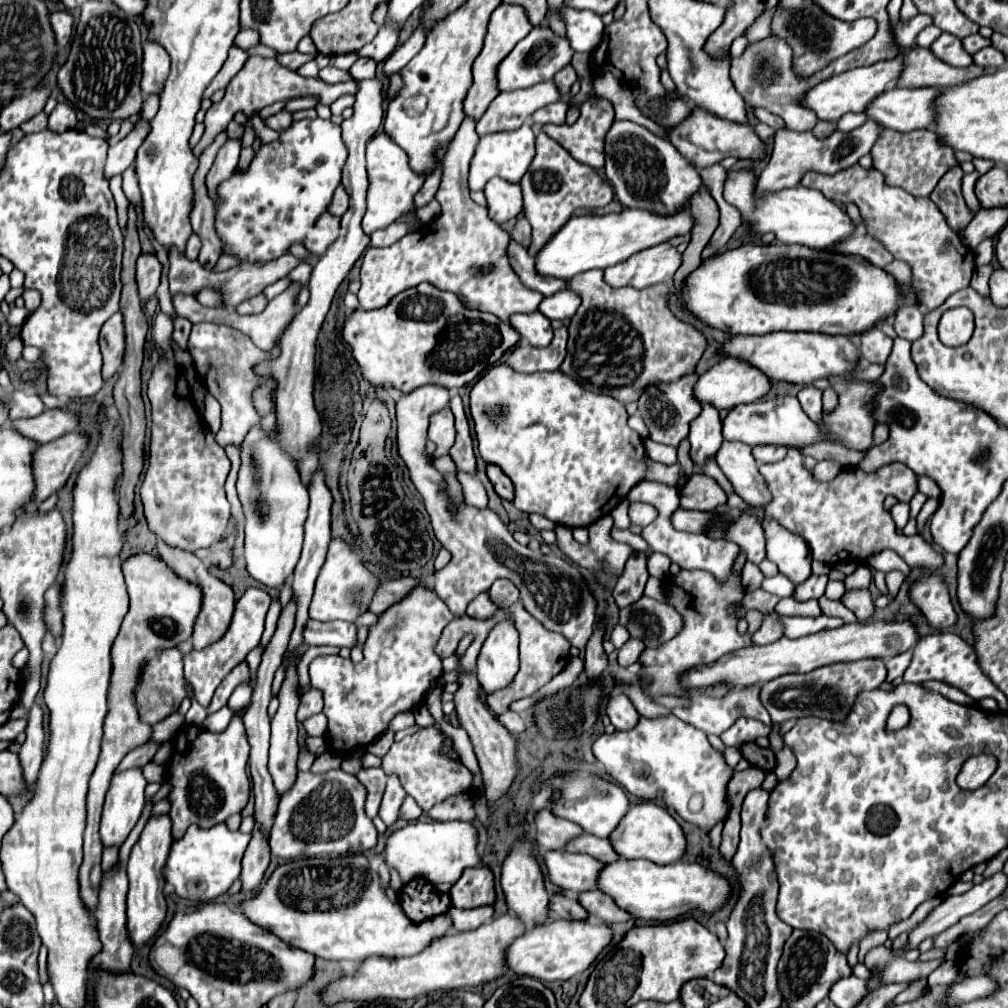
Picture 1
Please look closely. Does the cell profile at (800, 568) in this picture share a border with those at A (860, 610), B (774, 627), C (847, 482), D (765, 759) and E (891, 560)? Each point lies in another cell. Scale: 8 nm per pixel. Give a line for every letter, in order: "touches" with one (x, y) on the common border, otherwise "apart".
A: apart
B: apart
C: touches (791, 532)
D: apart
E: apart

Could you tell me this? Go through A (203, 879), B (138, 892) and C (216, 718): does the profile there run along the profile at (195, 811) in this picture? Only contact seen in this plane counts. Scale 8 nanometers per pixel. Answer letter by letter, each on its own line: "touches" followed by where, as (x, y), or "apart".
A: touches (199, 827)
B: touches (171, 827)
C: touches (221, 730)

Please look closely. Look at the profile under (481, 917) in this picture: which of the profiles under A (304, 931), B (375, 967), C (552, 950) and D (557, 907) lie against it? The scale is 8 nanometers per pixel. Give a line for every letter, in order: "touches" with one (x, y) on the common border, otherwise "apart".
A: touches (450, 918)
B: touches (473, 928)
C: apart
D: apart

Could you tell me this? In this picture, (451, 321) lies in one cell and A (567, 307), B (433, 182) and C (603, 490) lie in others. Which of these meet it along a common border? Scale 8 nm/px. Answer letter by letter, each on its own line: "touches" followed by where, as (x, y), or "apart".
A: apart
B: apart
C: touches (483, 372)

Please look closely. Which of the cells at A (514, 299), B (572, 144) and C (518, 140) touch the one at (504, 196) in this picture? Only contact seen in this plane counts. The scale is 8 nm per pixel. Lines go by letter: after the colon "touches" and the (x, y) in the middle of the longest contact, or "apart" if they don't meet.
A: touches (492, 218)
B: apart
C: touches (502, 178)

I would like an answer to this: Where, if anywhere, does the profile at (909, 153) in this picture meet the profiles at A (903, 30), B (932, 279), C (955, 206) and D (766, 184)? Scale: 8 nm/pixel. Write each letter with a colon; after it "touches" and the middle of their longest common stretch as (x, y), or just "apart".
A: apart
B: touches (897, 186)
C: touches (942, 176)
D: touches (876, 141)

